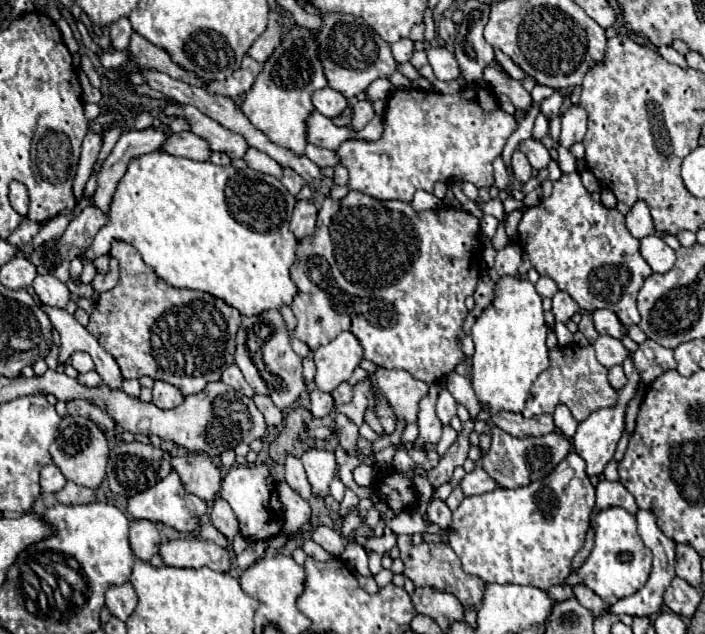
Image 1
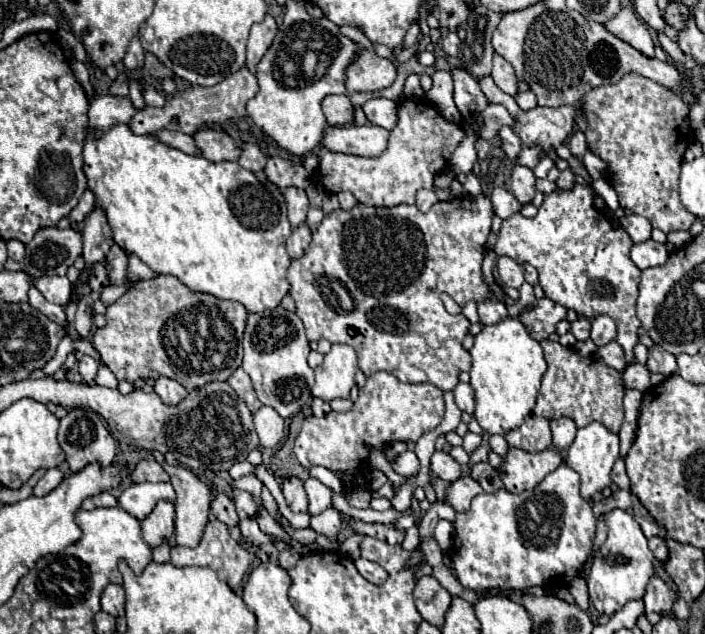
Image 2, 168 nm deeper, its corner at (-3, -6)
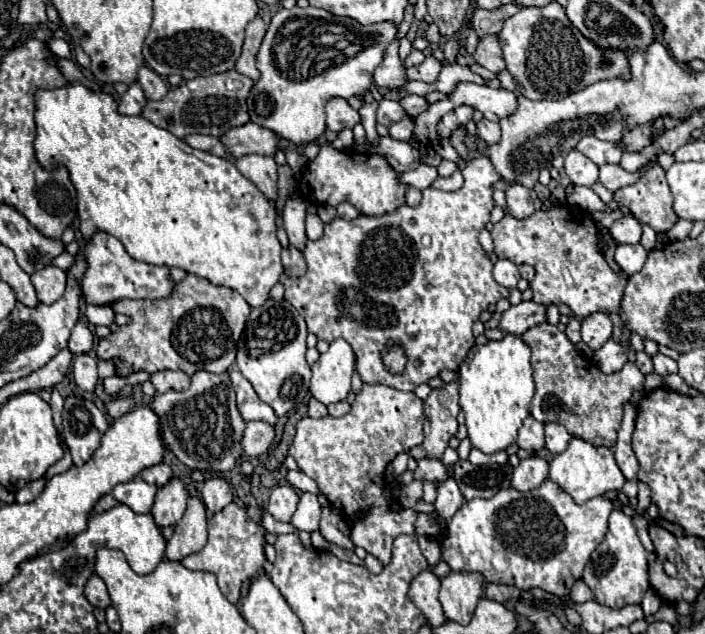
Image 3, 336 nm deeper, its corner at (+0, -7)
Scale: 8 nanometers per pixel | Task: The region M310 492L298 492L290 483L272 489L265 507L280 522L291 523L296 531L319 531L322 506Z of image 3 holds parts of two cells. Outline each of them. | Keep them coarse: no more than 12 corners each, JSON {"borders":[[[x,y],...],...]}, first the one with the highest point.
{"borders":[[[290,483],[272,489],[265,507],[280,522],[291,523],[300,492]],[[300,492],[291,519],[296,531],[319,531],[322,506],[310,492]]]}

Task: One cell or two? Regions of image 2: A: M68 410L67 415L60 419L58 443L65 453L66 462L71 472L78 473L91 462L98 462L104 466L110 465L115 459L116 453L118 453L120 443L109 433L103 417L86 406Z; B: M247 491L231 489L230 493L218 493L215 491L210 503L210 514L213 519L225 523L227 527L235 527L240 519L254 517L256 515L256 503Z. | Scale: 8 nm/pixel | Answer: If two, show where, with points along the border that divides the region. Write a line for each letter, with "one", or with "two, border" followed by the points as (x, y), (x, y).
A: one
B: two, border (230, 492), (236, 514), (240, 518)

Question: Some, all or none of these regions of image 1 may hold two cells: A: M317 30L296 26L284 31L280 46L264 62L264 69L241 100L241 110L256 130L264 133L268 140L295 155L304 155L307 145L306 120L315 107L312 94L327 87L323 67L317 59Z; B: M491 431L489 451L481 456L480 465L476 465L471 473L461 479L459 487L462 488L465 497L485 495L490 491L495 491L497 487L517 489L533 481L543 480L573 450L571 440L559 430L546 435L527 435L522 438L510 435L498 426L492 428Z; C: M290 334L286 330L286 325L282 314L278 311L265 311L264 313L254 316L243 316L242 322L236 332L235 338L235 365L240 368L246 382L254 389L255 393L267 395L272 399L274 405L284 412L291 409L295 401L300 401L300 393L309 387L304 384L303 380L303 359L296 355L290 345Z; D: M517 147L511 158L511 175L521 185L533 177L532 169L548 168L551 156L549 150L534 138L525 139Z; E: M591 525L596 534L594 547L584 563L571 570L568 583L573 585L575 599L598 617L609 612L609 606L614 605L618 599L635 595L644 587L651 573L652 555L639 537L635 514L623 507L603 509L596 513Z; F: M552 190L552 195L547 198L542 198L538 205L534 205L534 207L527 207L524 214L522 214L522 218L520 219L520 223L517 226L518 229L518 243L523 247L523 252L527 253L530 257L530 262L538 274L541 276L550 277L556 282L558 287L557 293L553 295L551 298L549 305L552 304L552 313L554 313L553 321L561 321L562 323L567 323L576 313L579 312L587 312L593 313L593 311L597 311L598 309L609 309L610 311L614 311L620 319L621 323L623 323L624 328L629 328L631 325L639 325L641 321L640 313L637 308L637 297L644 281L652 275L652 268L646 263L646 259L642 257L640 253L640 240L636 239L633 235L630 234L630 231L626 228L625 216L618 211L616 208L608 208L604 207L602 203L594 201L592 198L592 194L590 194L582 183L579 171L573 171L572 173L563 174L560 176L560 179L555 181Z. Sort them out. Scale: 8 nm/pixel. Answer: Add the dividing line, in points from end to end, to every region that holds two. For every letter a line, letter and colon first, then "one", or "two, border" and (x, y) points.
A: one
B: two, border (480, 464), (483, 470), (499, 486)
C: one
D: two, border (518, 147), (526, 158), (533, 168)
E: two, border (573, 585), (583, 584), (587, 586), (609, 605)
F: two, border (558, 290), (563, 290), (577, 304), (581, 311)

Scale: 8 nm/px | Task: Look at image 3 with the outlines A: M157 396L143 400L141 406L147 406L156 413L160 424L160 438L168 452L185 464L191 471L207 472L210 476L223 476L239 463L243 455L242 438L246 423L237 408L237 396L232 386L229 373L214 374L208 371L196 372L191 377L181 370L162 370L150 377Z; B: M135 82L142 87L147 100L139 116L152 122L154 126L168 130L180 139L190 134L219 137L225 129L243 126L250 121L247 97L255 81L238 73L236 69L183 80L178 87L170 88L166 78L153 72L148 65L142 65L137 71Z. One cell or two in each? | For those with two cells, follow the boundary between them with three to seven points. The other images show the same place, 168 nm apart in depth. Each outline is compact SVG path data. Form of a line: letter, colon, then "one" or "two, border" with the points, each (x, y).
A: two, border (191, 377), (187, 388), (182, 390), (170, 389), (157, 394)
B: two, border (169, 87), (162, 98), (147, 101)

